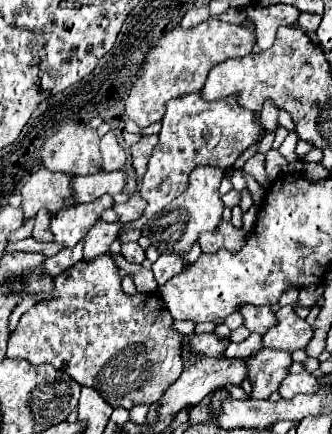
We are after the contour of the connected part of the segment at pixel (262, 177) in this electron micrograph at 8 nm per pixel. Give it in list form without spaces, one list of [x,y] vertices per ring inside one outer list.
[[[254,154],[246,164],[244,164],[244,172],[250,174],[262,188],[270,188],[270,178],[266,176],[264,170],[264,154]]]

